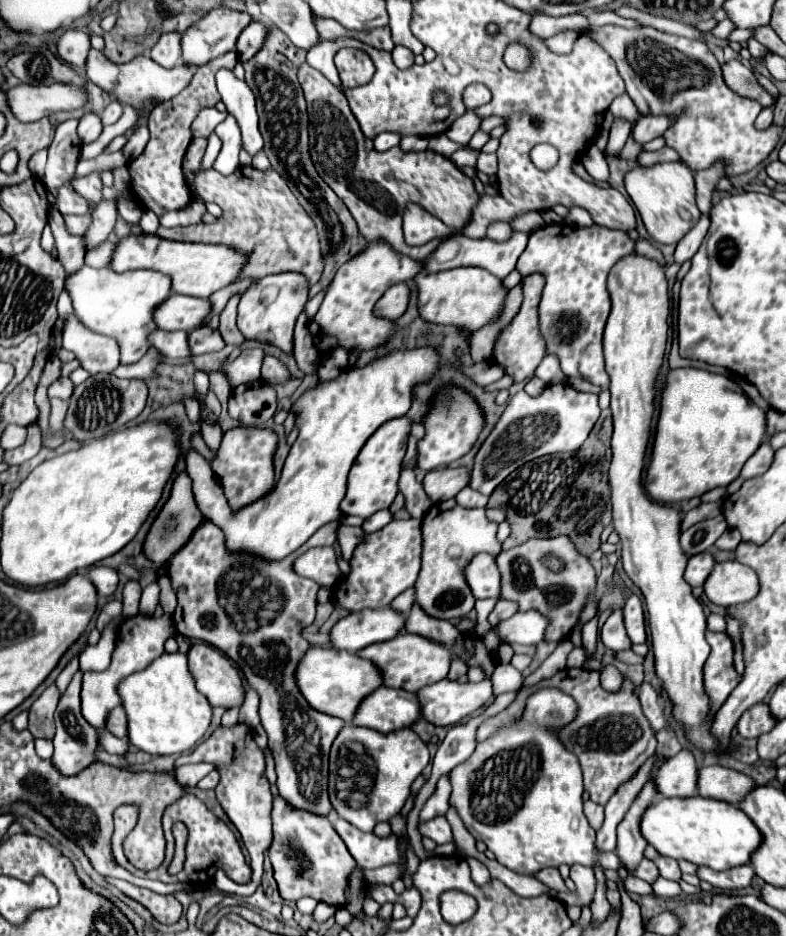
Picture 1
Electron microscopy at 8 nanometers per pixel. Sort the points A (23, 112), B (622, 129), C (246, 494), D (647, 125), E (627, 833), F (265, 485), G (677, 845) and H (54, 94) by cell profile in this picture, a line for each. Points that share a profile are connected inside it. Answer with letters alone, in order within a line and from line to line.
A H
B
C F
D
E
G

